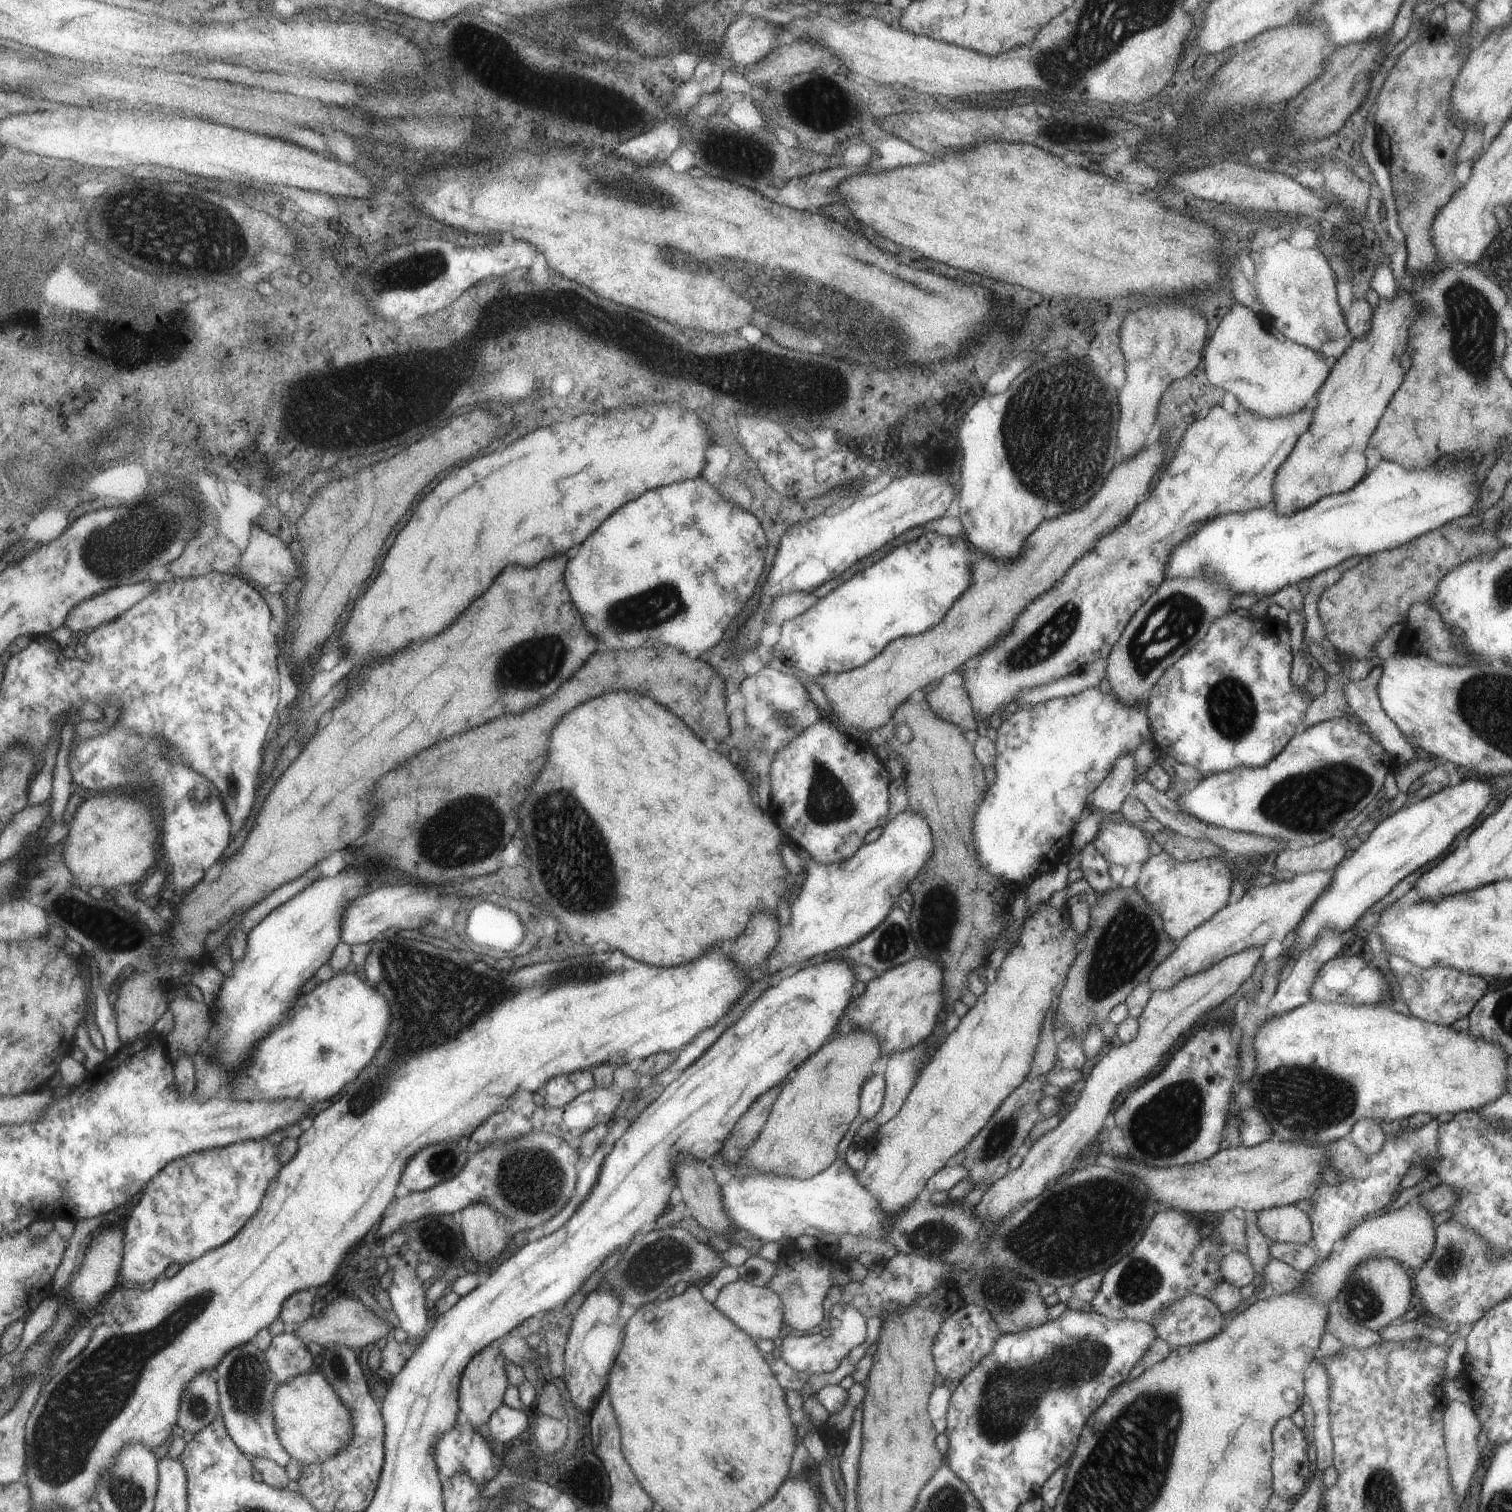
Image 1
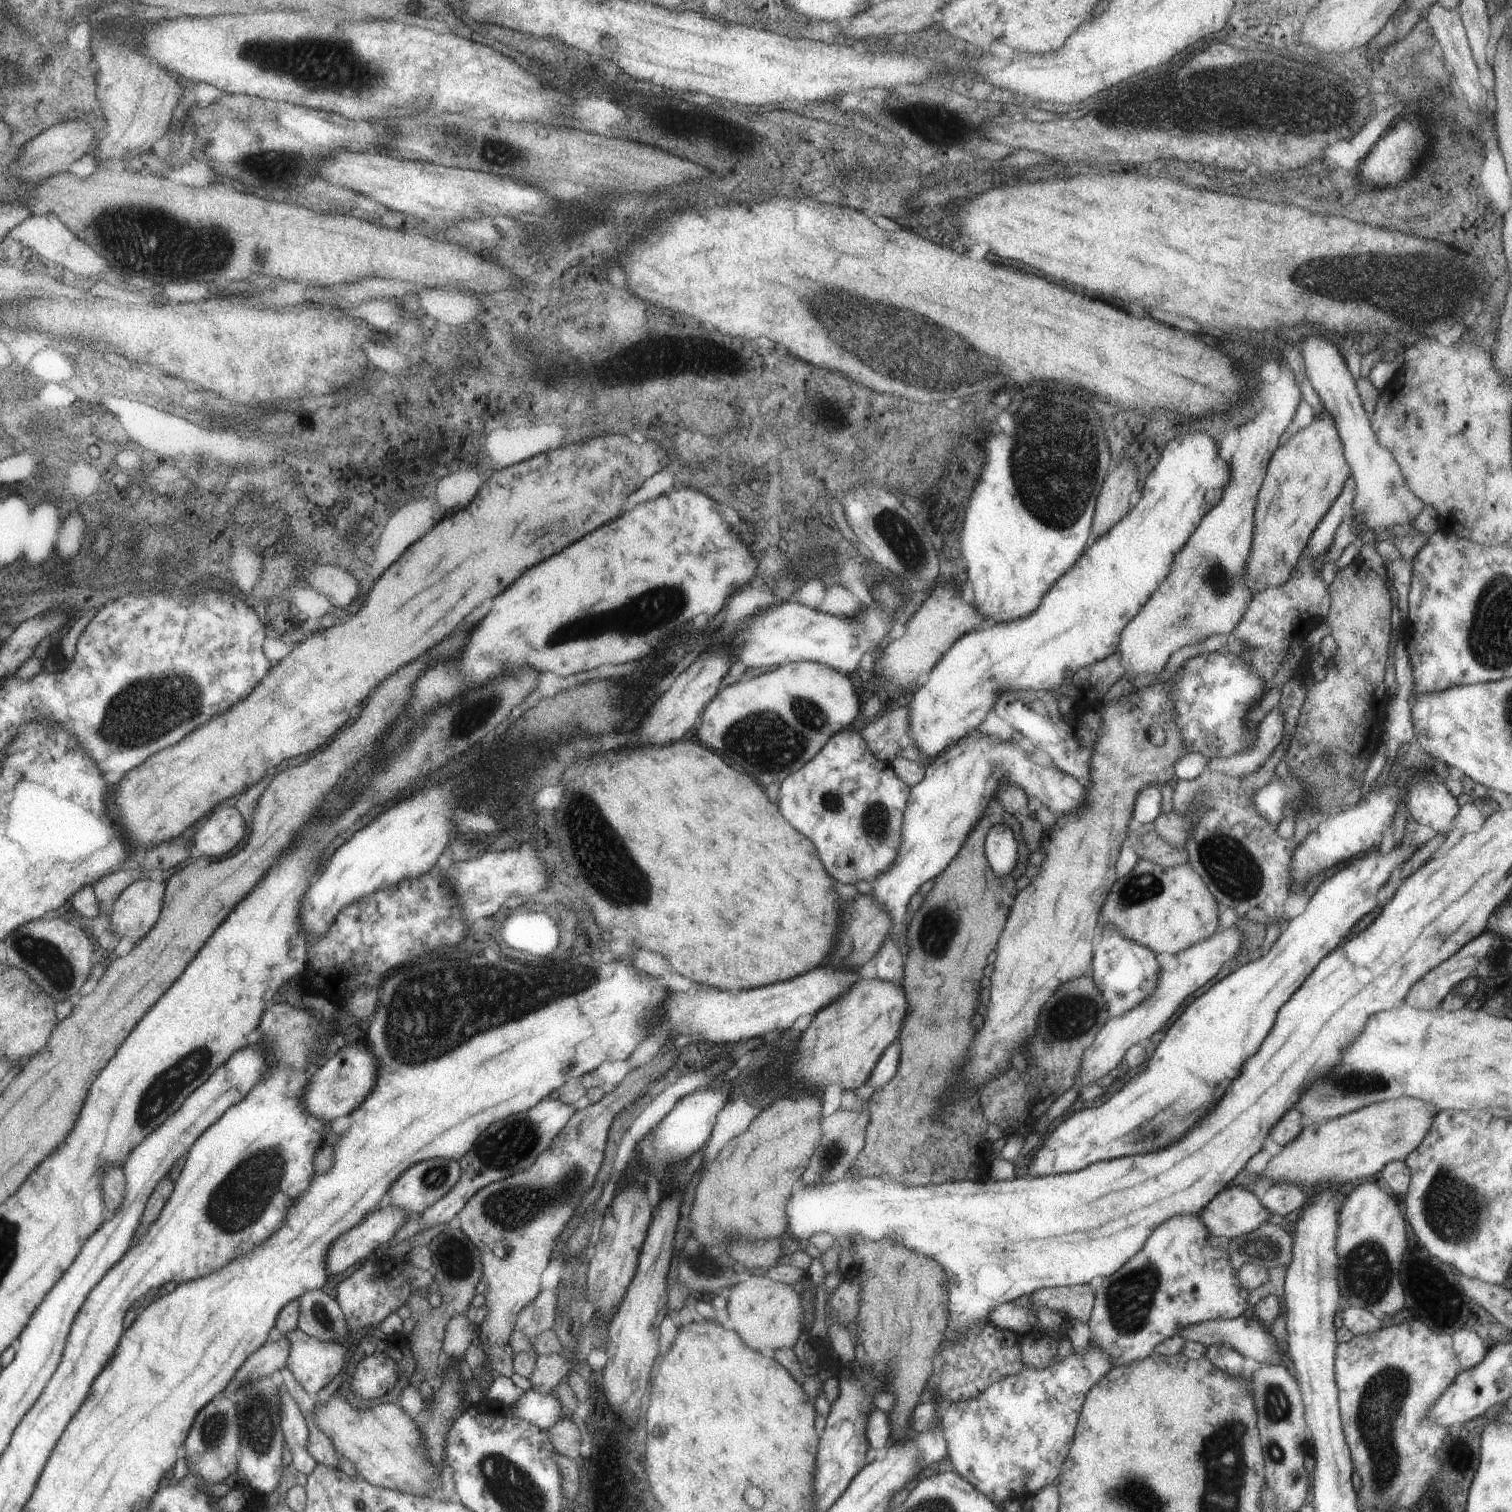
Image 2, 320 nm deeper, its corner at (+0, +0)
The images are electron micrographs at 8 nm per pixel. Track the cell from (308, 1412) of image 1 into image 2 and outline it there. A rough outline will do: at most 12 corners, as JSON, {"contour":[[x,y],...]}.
{"contour":[[331,1394],[315,1424],[377,1488],[437,1498],[440,1474],[396,1403]]}

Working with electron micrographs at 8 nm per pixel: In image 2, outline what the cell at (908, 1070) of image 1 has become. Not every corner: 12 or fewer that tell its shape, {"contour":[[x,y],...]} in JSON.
{"contour":[[866,1109],[818,1120],[803,1186],[847,1176],[863,1148]]}

